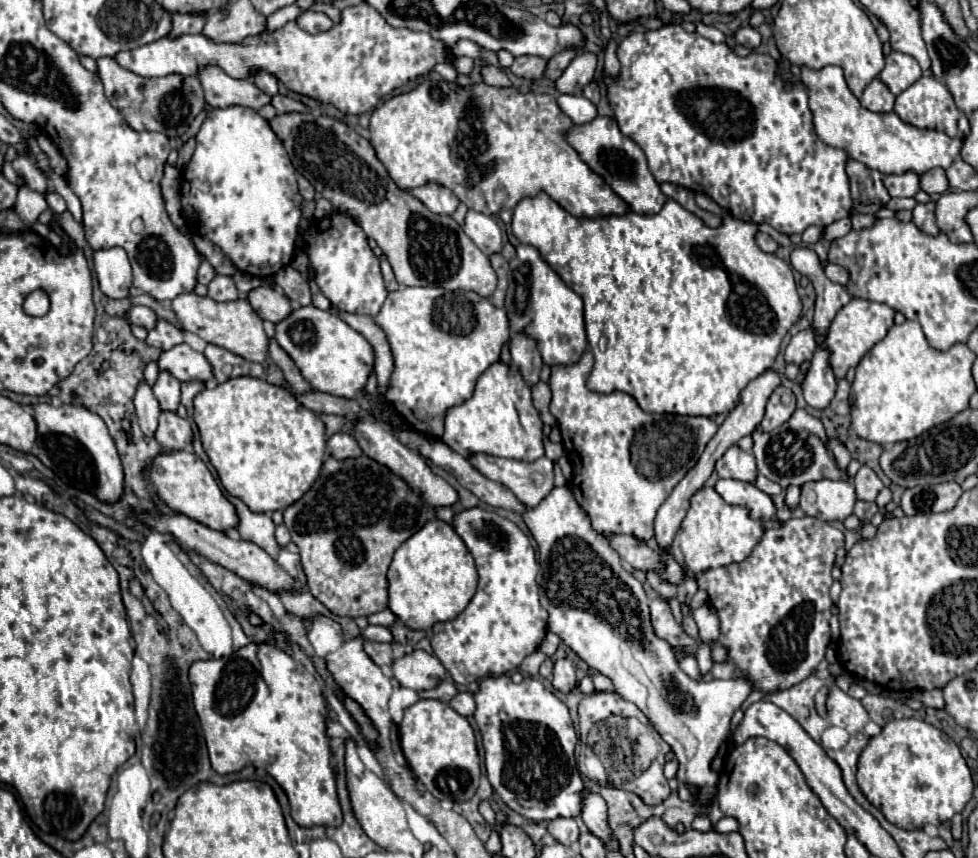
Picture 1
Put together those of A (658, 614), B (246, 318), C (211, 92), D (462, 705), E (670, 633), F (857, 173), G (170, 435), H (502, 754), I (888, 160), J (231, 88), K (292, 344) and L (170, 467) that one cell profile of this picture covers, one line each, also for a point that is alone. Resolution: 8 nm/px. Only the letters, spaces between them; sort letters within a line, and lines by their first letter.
A E
B
C J
D
F
G
H
I
K
L

